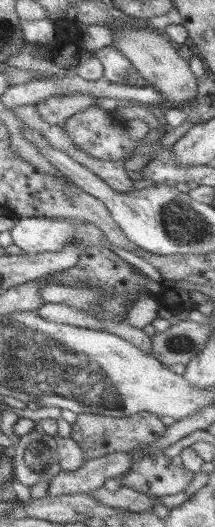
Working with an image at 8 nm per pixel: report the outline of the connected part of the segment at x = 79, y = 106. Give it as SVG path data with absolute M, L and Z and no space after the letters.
M76 93L74 95L53 96L46 98L37 105L41 118L50 125L64 126L64 124L78 112L84 112L92 106L98 106L98 99L94 95Z

